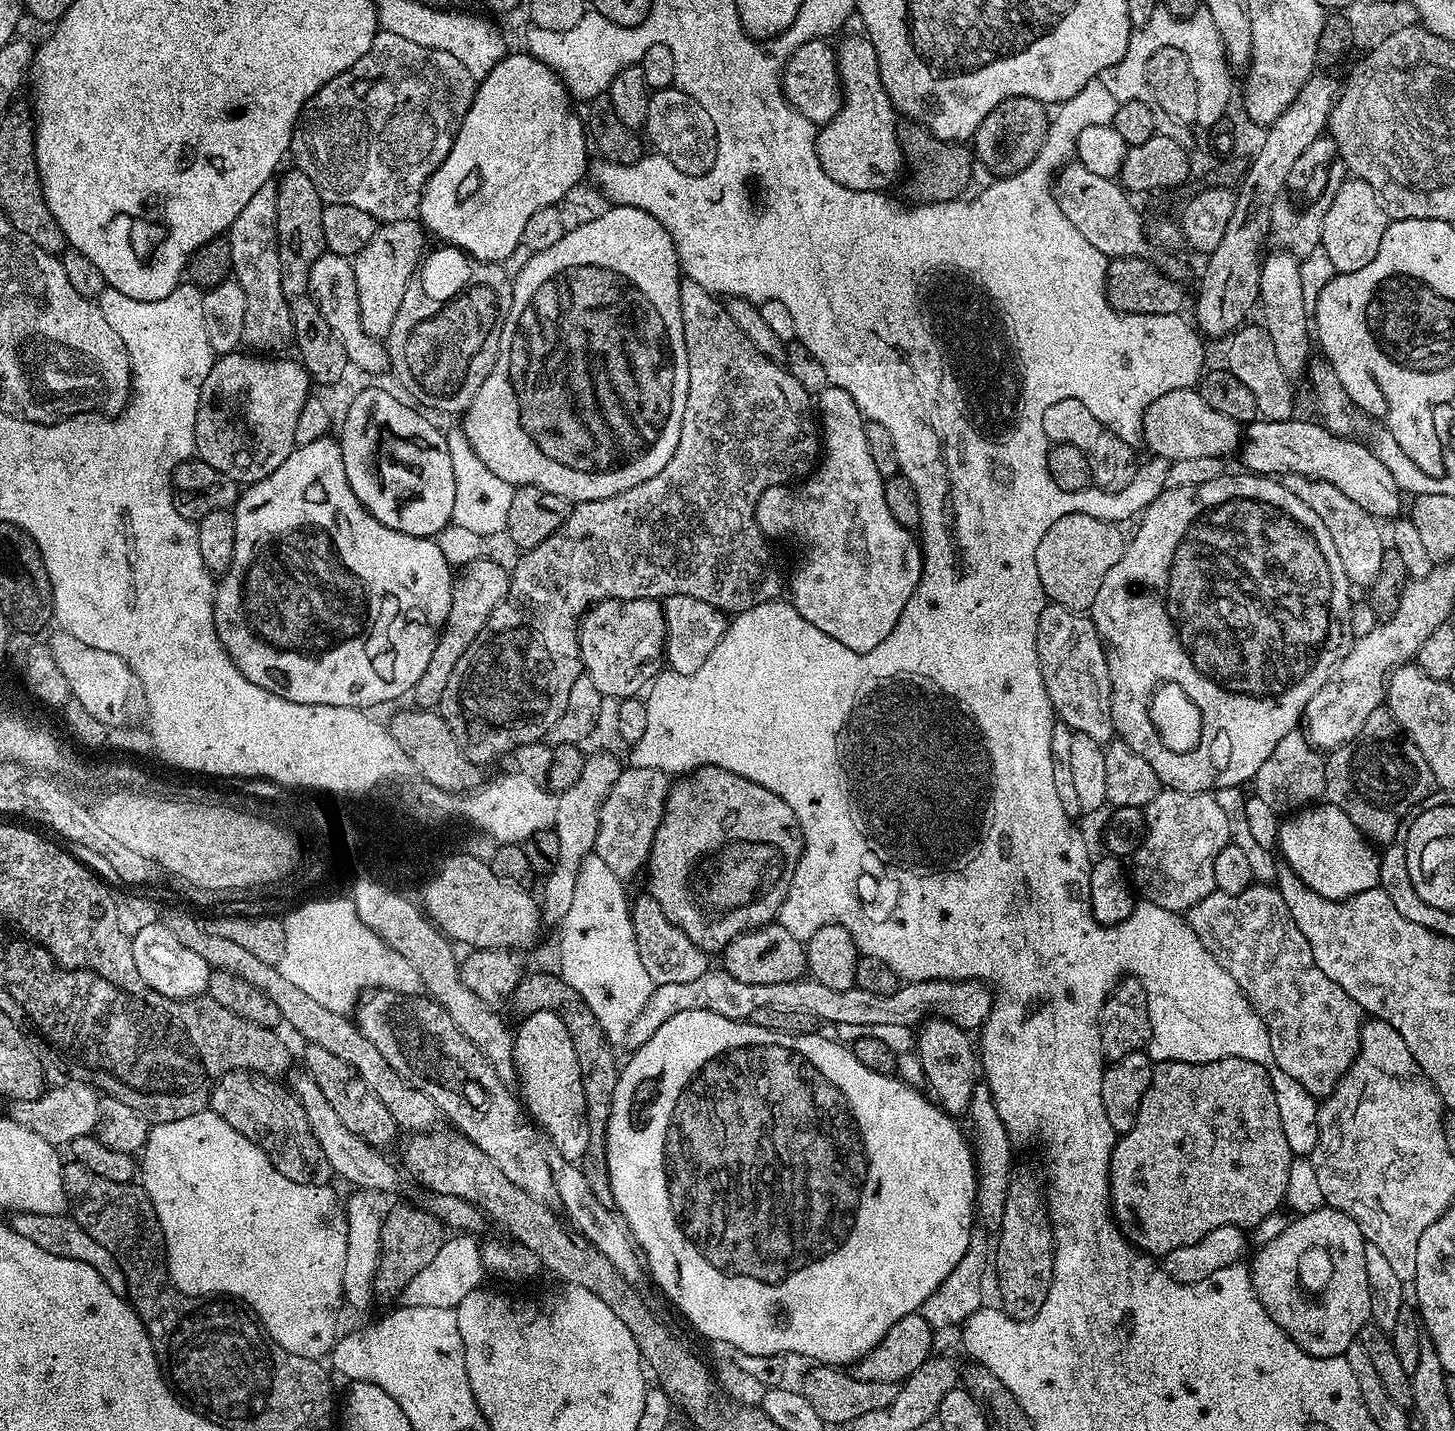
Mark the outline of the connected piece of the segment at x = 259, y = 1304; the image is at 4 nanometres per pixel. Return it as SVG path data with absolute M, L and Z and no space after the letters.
M197 1110L194 1114L190 1114L190 1118L178 1118L178 1122L151 1125L148 1129L148 1141L144 1143L142 1155L138 1160L138 1180L144 1193L150 1198L154 1206L154 1214L158 1214L158 1222L162 1226L164 1259L168 1262L168 1276L173 1286L182 1290L182 1294L187 1296L239 1298L251 1309L259 1320L261 1328L268 1333L271 1340L290 1354L320 1360L331 1353L333 1340L337 1335L336 1315L339 1314L340 1304L342 1305L344 1300L342 1273L346 1270L346 1234L348 1233L348 1214L342 1200L336 1197L335 1187L326 1184L306 1186L298 1182L290 1182L286 1174L282 1174L272 1165L270 1158L259 1144L250 1142L250 1138L238 1134L238 1130L230 1126L230 1122L226 1122L217 1112L211 1110Z

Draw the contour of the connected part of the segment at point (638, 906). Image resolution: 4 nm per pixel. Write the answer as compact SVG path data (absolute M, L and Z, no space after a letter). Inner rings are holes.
M643 894L631 901L631 915L633 922L634 942L638 946L638 955L646 973L650 974L655 985L670 982L691 982L702 978L710 970L709 953L701 950L697 944L690 942L690 938L666 914L662 914L662 906L650 894Z

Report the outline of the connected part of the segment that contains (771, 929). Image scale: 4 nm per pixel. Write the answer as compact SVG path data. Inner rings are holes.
M779 922L764 924L753 932L743 932L724 947L723 971L729 972L738 982L747 984L777 984L805 979L808 970L808 954L805 945L786 926Z

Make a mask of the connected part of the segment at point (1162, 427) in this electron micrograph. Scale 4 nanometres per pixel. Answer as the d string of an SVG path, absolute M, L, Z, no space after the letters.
M1196 388L1170 390L1170 394L1162 394L1162 398L1154 398L1144 412L1143 447L1148 447L1164 462L1181 460L1182 458L1210 458L1219 456L1228 458L1235 453L1242 443L1242 424L1234 418L1226 418L1226 414L1218 414L1200 397Z

